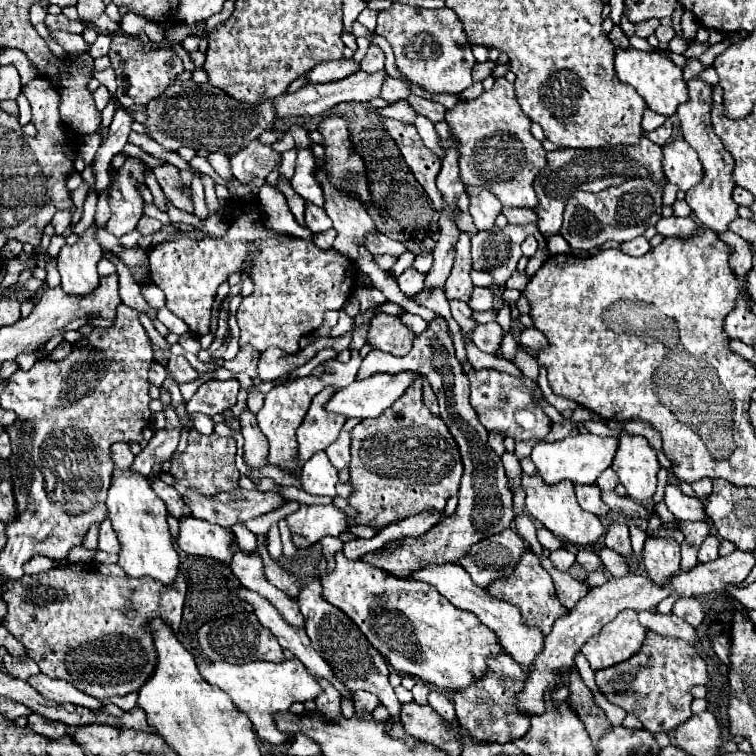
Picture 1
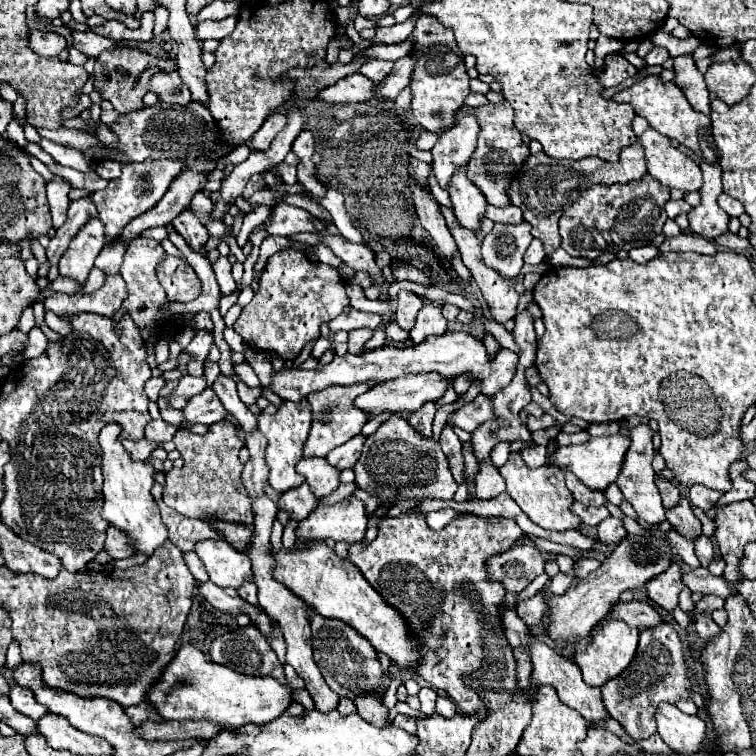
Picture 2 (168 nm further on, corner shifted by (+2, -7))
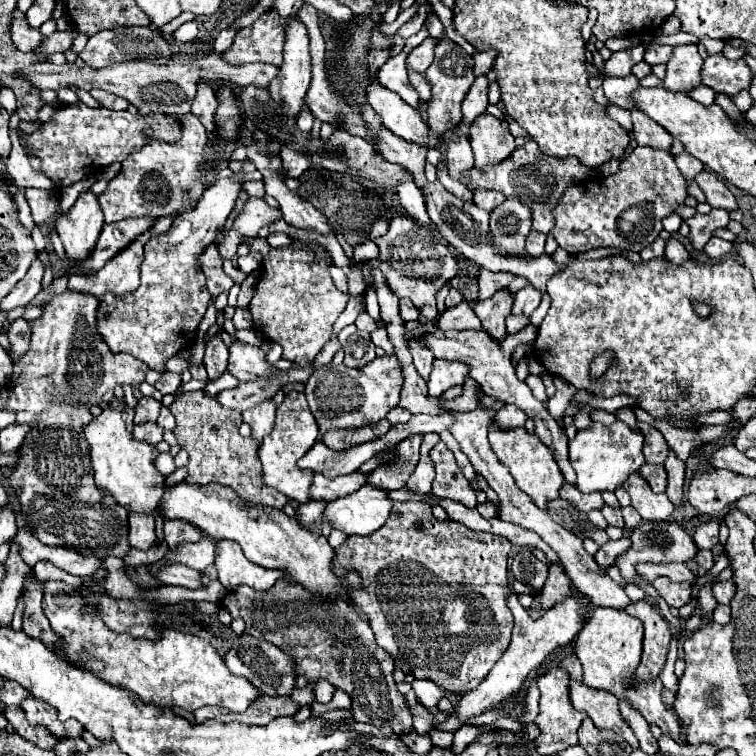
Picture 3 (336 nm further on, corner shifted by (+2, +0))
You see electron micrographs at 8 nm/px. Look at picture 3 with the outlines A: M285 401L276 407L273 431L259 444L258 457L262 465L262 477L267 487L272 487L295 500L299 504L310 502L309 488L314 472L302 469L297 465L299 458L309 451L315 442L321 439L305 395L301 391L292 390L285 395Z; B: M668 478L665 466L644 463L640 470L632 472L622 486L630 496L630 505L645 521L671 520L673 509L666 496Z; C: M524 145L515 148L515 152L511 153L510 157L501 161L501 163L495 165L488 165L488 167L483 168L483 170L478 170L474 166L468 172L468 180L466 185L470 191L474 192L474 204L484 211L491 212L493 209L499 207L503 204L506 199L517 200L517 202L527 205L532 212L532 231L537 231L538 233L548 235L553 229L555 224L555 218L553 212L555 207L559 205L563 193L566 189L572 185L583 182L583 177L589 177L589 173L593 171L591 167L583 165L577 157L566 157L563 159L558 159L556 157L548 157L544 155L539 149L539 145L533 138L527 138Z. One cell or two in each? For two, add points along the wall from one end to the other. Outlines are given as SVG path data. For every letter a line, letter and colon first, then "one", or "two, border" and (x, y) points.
A: one
B: two, border (639, 470), (638, 472), (653, 491), (665, 494)
C: two, border (473, 191), (481, 188), (498, 190), (506, 198)

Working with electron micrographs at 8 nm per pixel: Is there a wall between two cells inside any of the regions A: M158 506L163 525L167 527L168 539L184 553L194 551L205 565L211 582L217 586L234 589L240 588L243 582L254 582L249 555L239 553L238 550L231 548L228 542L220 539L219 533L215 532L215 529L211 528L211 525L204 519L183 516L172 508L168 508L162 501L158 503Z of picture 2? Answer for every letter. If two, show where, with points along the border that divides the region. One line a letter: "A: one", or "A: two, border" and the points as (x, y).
A: two, border (219, 539), (204, 539), (194, 547), (194, 550)

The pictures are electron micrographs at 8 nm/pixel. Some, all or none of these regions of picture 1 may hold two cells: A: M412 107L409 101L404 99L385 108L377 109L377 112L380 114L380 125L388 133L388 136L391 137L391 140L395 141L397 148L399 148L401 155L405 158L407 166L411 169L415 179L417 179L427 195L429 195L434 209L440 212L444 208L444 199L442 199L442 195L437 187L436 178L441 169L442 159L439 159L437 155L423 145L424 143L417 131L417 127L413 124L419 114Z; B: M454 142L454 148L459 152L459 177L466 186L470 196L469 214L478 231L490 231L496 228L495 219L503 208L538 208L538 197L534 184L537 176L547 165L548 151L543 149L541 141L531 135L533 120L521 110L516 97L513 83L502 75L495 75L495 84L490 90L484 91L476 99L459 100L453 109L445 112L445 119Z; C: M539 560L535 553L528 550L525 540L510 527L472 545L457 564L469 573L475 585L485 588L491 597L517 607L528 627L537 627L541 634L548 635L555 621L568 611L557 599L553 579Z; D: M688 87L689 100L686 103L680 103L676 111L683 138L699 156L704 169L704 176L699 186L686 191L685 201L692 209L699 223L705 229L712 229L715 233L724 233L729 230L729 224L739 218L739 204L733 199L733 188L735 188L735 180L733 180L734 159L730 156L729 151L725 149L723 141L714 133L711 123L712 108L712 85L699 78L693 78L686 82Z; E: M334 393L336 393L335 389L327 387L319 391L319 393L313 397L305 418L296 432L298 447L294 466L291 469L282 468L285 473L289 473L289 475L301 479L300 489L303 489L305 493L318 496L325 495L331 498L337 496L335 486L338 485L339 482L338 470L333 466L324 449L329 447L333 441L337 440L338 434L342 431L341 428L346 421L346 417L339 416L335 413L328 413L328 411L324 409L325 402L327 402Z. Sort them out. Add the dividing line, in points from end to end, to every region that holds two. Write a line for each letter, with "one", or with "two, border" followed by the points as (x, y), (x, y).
A: two, border (380, 116), (390, 116), (402, 122), (412, 123)
B: two, border (466, 186), (473, 185), (486, 188), (503, 207)
C: two, border (527, 550), (507, 573), (494, 579), (484, 587)
D: one
E: two, border (323, 451), (318, 451), (300, 469), (298, 477)

